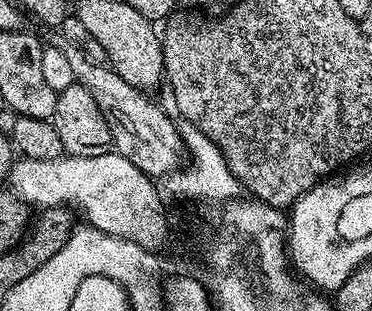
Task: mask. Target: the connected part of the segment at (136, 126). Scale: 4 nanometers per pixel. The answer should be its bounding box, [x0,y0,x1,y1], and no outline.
[49,32,185,180]

